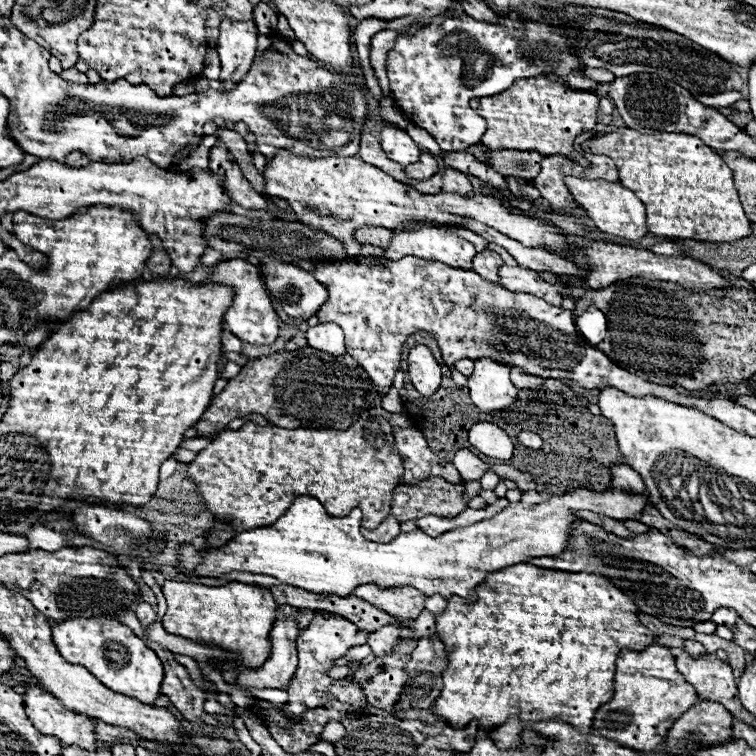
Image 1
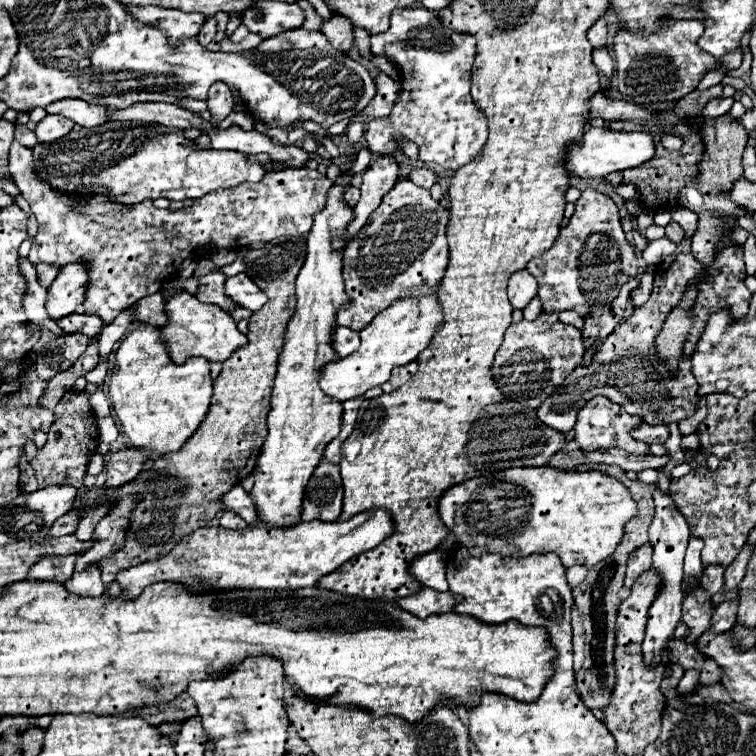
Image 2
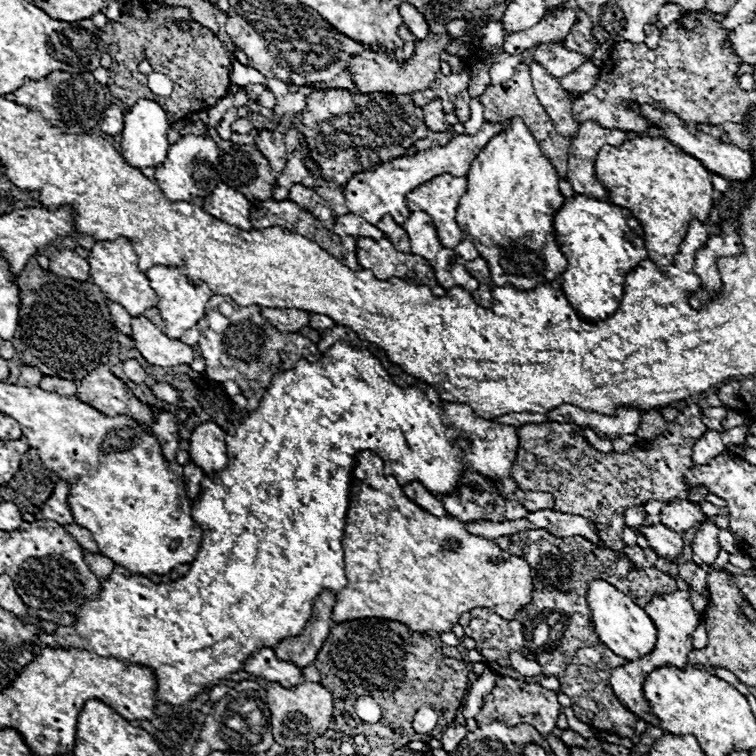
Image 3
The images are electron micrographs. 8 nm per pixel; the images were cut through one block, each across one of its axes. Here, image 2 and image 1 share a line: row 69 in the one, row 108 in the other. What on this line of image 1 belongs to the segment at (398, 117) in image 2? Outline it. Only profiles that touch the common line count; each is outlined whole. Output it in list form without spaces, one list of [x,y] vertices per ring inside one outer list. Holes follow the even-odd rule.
[[[462,14],[442,24],[428,24],[416,36],[400,36],[386,56],[392,100],[408,122],[428,130],[442,150],[462,152],[472,144],[480,144],[487,122],[470,107],[472,98],[500,94],[518,78],[544,74],[562,76],[572,90],[596,86],[596,82],[574,72],[584,66],[572,56],[566,32],[558,26],[562,26],[558,14],[528,24],[518,22],[516,14],[502,16],[498,24]]]

